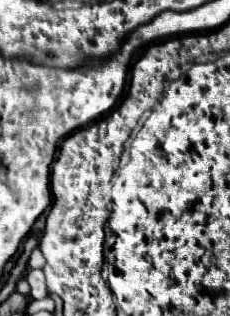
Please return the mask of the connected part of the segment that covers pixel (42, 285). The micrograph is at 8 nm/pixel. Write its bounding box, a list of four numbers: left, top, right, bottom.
[26,269,48,299]

